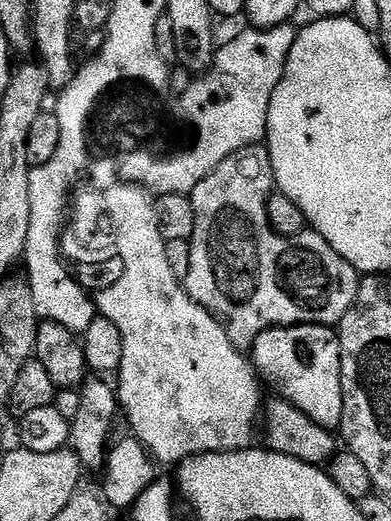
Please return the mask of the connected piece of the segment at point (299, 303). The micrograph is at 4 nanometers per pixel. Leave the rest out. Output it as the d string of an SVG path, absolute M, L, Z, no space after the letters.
M258 143L243 147L237 153L231 154L227 159L223 159L223 163L219 163L219 167L212 169L207 175L207 179L199 182L191 192L193 206L195 207L195 231L193 232L193 236L188 240L191 247L191 267L183 279L183 284L189 293L189 297L195 299L198 307L224 324L231 343L235 348L242 351L252 350L255 339L259 339L259 335L263 335L263 331L267 331L268 329L276 329L287 325L336 326L347 315L347 311L353 305L353 300L357 297L357 286L359 284L357 270L350 267L346 261L341 259L341 256L327 243L327 239L323 239L312 231L306 231L294 237L284 237L271 228L267 219L267 203L274 191L275 182L273 180L271 159L269 158L269 146L265 143Z

